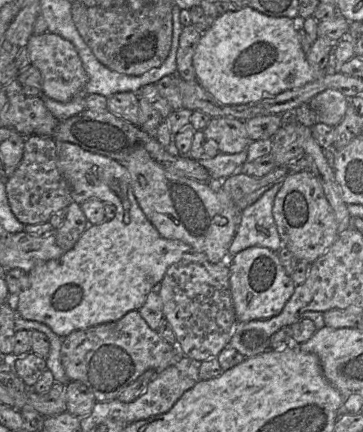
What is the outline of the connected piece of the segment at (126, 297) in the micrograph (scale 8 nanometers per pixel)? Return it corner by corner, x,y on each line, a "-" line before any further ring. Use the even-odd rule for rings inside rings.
57,142
58,168
71,190
74,202
83,203
99,199
116,206
115,217
100,224
89,225
74,247
60,257
38,263
23,280
17,296
17,315
50,327
64,338
75,330
117,321
132,310
139,310
152,288
161,282
170,265
190,251
191,246
180,241
162,237
142,211
132,188
128,169
111,158
88,152
69,142

